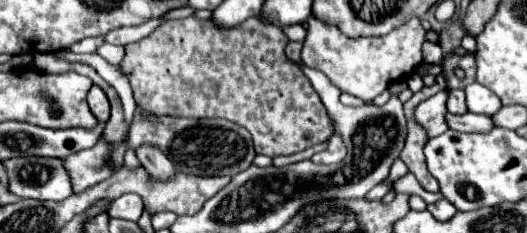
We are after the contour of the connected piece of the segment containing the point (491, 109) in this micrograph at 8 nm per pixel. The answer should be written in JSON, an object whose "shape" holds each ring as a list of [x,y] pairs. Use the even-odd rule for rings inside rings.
{"shape":[[[473,82],[465,88],[465,94],[467,94],[467,108],[469,112],[475,112],[475,114],[487,114],[487,116],[493,116],[501,110],[501,100],[489,92],[489,88],[483,88],[481,84]]]}

